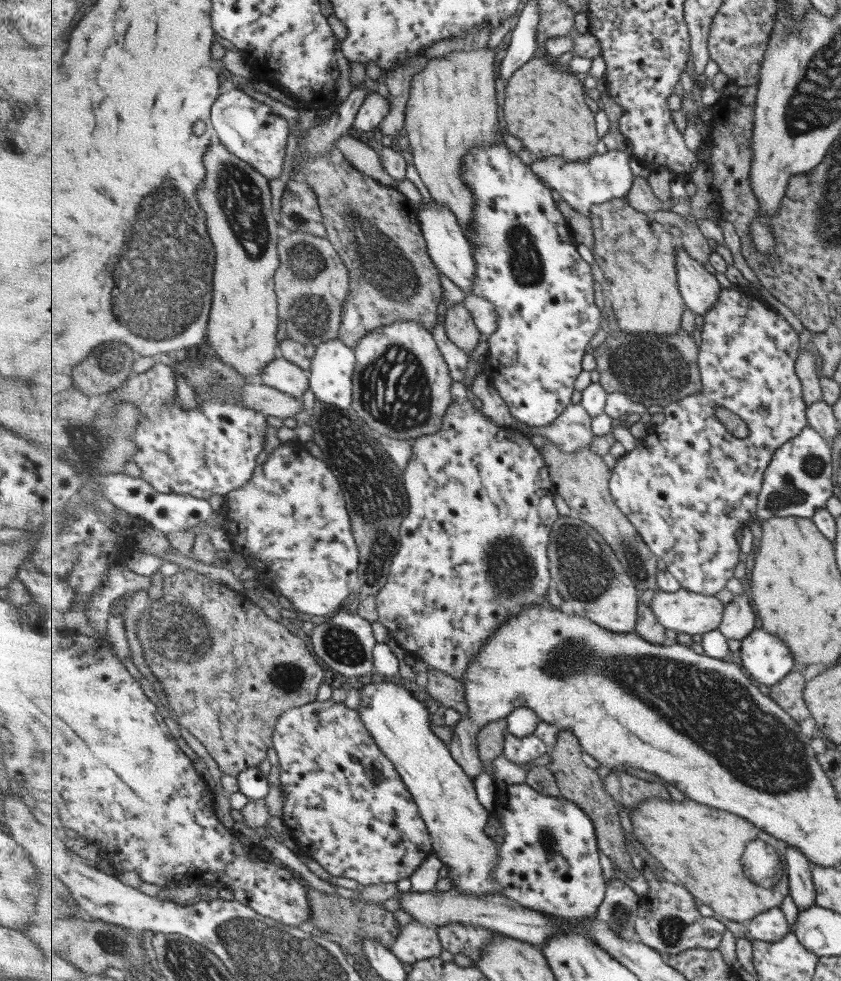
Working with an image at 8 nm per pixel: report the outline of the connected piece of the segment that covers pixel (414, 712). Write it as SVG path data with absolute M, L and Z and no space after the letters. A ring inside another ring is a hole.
M370 682L360 688L362 702L359 707L365 726L372 731L373 738L379 743L381 750L392 759L396 769L411 791L413 798L420 807L421 816L428 823L432 834L435 855L442 864L447 865L448 877L454 881L453 890L469 896L505 896L503 889L497 885L497 862L501 862L500 844L485 834L485 828L490 822L489 812L477 800L477 790L473 780L465 772L463 766L453 758L450 748L431 730L431 715L423 702L419 702L413 693L403 686L393 682Z

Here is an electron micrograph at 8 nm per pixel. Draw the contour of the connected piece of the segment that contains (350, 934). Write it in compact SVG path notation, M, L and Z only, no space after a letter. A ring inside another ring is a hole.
M397 884L363 887L360 889L359 898L341 897L337 893L323 894L309 886L306 886L305 892L312 906L310 926L315 926L317 930L325 932L325 936L330 934L340 936L338 943L344 948L351 961L367 959L364 947L365 938L377 939L386 947L391 948L403 930L401 920L397 918L393 910L389 910L389 906L385 906L385 902L389 902L390 898L395 898L399 894Z

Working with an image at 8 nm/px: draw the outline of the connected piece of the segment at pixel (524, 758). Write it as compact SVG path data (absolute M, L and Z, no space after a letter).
M509 731L505 737L504 756L513 763L527 764L549 751L548 743L539 735L521 738Z

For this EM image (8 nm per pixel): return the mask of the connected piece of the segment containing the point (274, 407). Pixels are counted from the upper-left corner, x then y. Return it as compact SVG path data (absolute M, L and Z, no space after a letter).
M251 384L243 388L239 400L243 402L243 406L247 406L251 410L257 410L257 413L261 412L265 416L282 420L295 417L299 412L303 412L305 408L303 400L293 398L293 396L265 384L260 386Z

